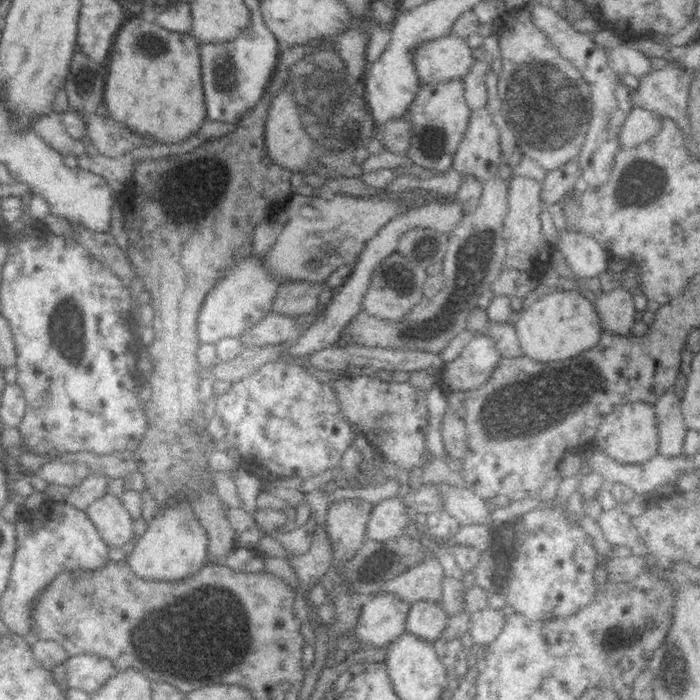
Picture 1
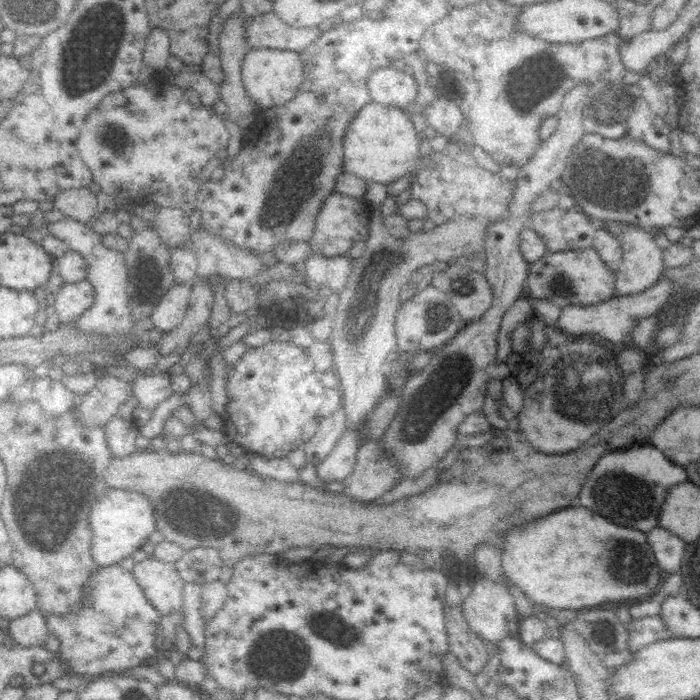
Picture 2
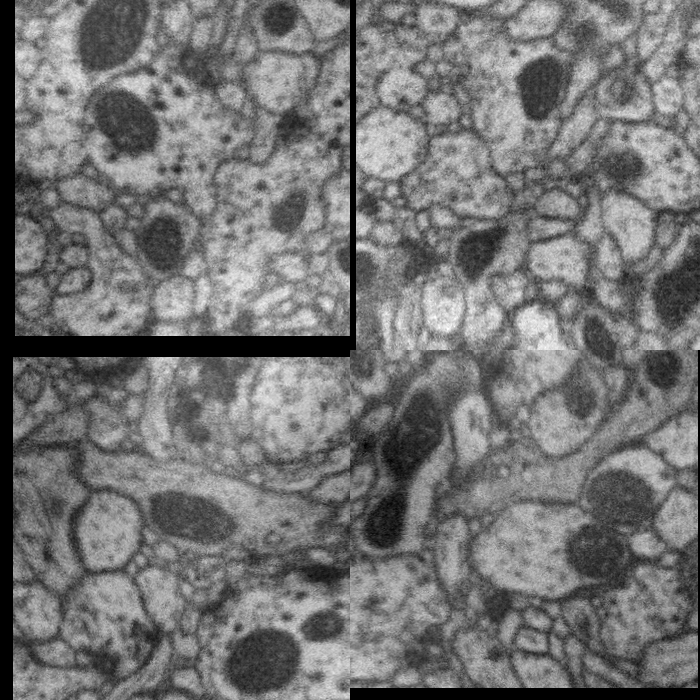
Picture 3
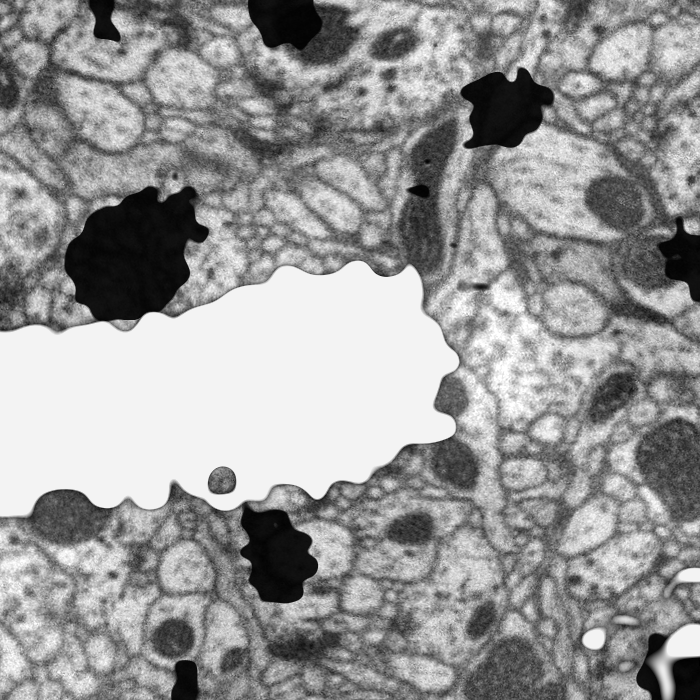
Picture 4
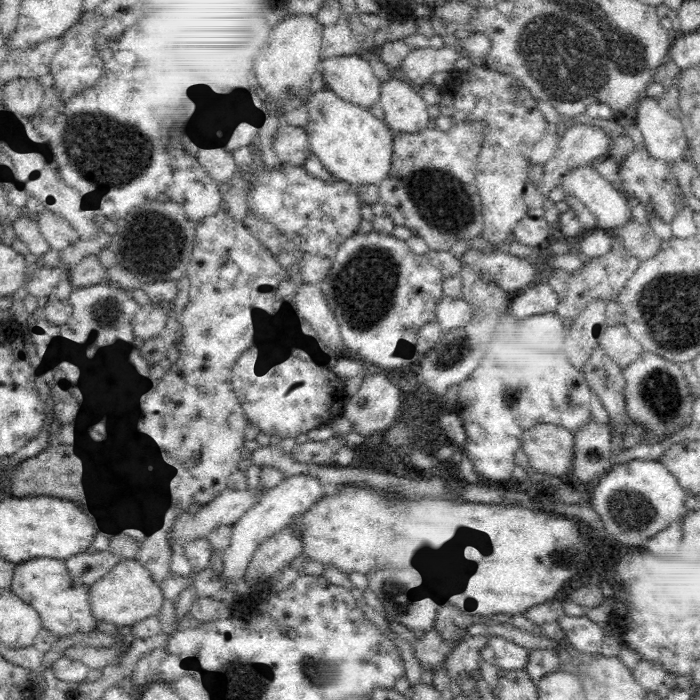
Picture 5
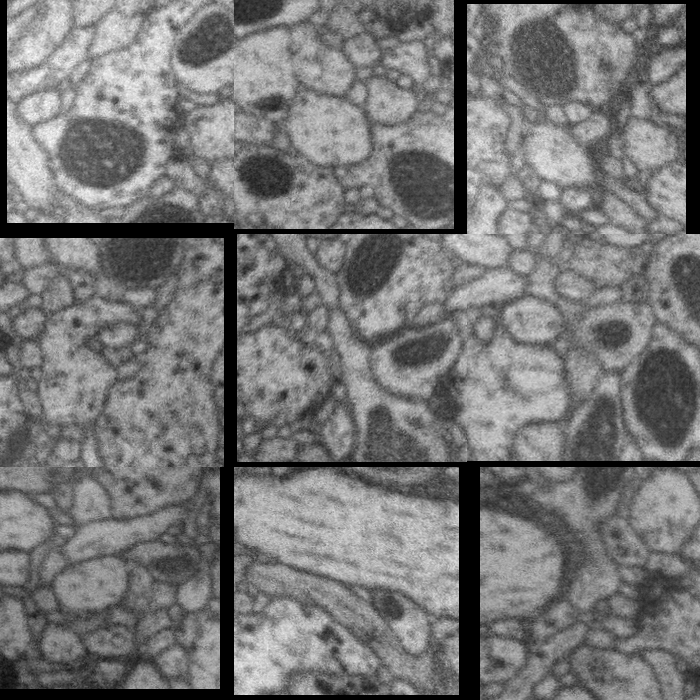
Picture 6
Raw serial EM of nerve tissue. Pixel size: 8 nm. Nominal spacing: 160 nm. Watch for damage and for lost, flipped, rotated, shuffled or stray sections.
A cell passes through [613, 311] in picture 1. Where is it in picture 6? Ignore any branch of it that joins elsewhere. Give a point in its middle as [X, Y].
[320, 67]

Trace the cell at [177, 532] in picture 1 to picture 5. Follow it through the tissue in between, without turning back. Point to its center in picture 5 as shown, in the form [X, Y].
[33, 527]

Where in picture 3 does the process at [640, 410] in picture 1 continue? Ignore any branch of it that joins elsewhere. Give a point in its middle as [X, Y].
[278, 81]

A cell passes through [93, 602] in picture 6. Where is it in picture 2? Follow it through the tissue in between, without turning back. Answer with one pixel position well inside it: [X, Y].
[159, 581]

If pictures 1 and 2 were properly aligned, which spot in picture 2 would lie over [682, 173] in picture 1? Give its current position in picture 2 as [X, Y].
[548, 29]

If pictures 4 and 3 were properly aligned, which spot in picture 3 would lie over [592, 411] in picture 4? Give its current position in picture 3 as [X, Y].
[591, 340]

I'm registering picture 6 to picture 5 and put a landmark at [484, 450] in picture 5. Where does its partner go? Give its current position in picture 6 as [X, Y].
[471, 446]

